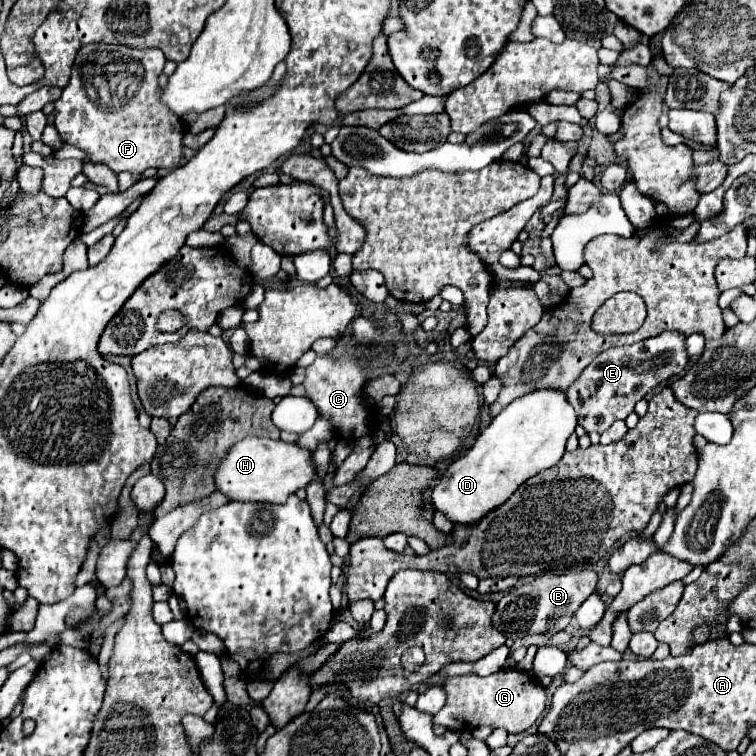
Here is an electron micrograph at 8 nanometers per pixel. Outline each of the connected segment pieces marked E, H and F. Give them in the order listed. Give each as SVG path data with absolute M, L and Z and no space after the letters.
M668 331L628 347L612 347L602 351L568 387L566 395L568 401L576 407L578 423L588 433L604 433L616 419L626 419L634 411L636 401L650 393L658 383L678 375L686 363L688 357L684 351L684 335Z
M244 437L234 443L218 463L214 471L214 485L230 501L284 503L290 493L306 487L316 477L316 469L310 457L312 453L298 447L296 443L284 443L264 437Z
M90 43L90 45L84 45L80 47L80 51L76 53L76 61L72 65L72 77L70 77L70 83L68 87L64 87L62 95L54 101L55 112L58 112L55 116L55 127L62 137L64 143L70 143L82 151L86 151L90 155L90 163L102 163L102 165L108 165L114 173L120 173L120 171L128 171L128 173L134 173L134 175L140 175L142 171L146 171L148 167L156 167L156 169L176 169L184 157L182 149L182 137L184 137L184 131L182 131L182 121L176 119L176 115L172 115L170 111L164 111L164 107L160 107L160 99L158 99L158 75L162 73L164 69L164 63L166 63L166 57L160 49L132 49L132 47L126 47L126 45L106 45L106 43Z

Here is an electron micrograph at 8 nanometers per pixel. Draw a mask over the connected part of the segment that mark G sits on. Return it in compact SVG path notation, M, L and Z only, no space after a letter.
M500 669L486 677L472 673L448 677L444 693L446 705L434 715L434 727L446 727L450 731L472 731L480 725L488 725L492 729L504 727L508 733L524 733L538 721L550 703L546 689L520 669Z

